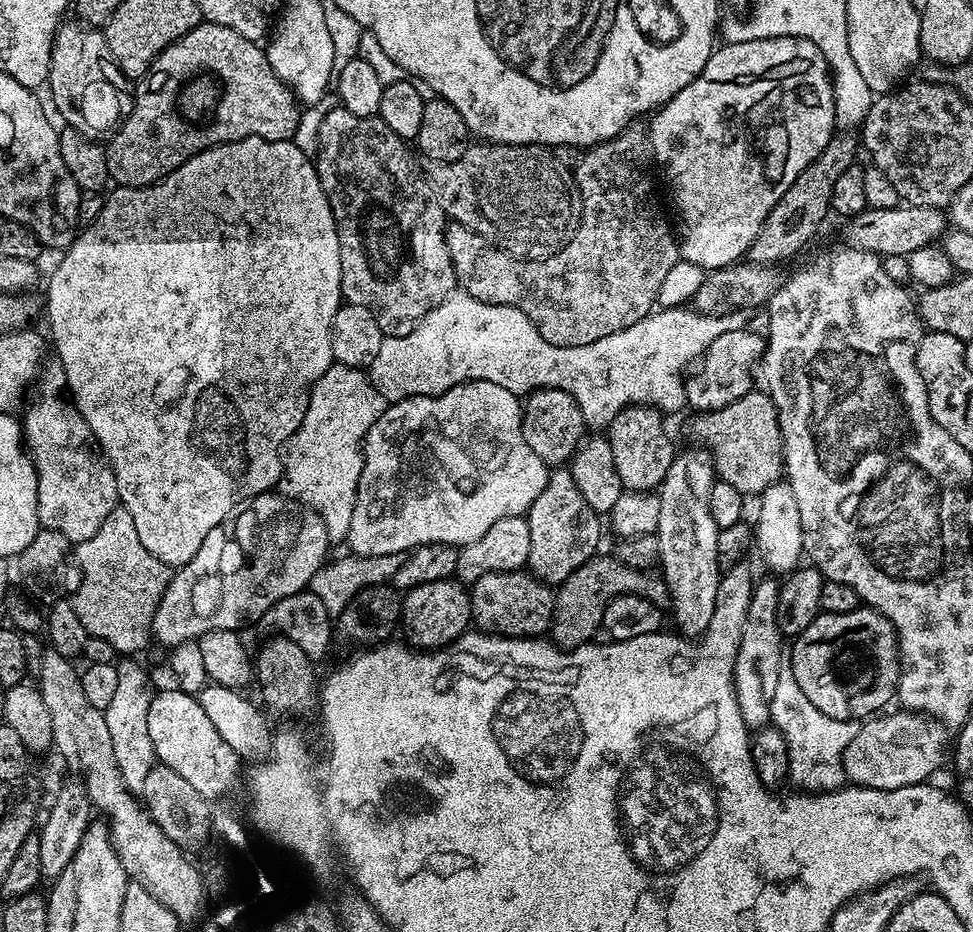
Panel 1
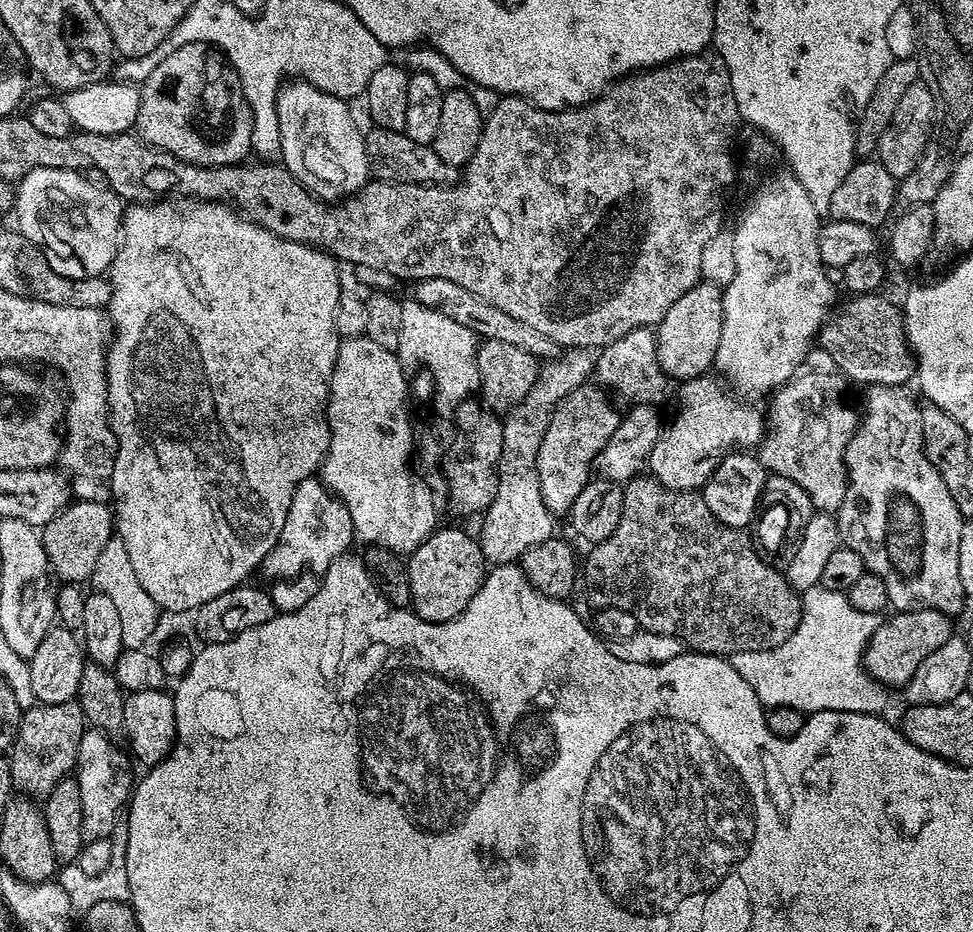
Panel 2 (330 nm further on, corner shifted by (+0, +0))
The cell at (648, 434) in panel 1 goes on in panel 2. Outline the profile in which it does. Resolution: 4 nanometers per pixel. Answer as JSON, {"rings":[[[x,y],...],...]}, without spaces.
{"rings":[[[701,282],[686,290],[686,294],[682,294],[682,298],[678,298],[678,302],[666,310],[655,329],[658,362],[665,376],[683,382],[705,375],[715,365],[718,338],[722,334],[723,301],[721,285]]]}

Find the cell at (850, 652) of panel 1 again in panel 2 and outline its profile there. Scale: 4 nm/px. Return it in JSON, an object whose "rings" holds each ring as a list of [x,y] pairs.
{"rings":[[[919,608],[913,612],[897,611],[892,615],[884,618],[889,620],[881,619],[869,638],[864,651],[864,671],[889,689],[900,690],[910,682],[918,666],[954,635],[954,620],[953,617],[929,608]]]}

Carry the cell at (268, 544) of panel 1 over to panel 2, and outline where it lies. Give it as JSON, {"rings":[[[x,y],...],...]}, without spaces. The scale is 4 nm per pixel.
{"rings":[[[319,479],[304,480],[294,490],[290,510],[286,514],[286,526],[278,534],[278,542],[266,554],[262,572],[269,576],[269,581],[285,580],[297,576],[300,572],[322,574],[336,561],[345,555],[354,544],[354,533],[350,522],[350,510],[335,494],[328,491]]]}

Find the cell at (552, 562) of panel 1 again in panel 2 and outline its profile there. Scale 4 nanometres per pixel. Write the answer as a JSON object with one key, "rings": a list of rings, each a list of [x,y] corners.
{"rings":[[[589,382],[583,384],[578,390],[566,394],[566,398],[560,400],[560,404],[554,410],[550,418],[550,426],[546,426],[546,435],[542,437],[542,446],[538,446],[536,455],[536,469],[540,475],[540,489],[546,506],[552,511],[553,517],[567,517],[574,506],[574,498],[582,494],[582,490],[588,485],[594,476],[594,461],[602,446],[610,442],[610,434],[618,430],[622,419],[621,413],[616,413],[616,408],[611,404],[609,393],[603,387]]]}

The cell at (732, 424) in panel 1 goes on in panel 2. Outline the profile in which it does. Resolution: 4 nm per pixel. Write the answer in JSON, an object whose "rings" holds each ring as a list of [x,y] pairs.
{"rings":[[[801,371],[775,389],[772,406],[766,410],[766,431],[758,445],[758,459],[771,475],[798,482],[810,494],[815,511],[835,514],[846,498],[844,455],[861,413],[848,401],[849,381],[839,371],[831,371]]]}

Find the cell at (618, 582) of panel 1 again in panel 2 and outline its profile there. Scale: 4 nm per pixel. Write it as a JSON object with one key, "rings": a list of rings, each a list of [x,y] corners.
{"rings":[[[651,474],[635,476],[624,485],[622,518],[618,522],[618,530],[614,530],[614,534],[610,534],[610,538],[595,545],[589,552],[592,553],[589,554],[588,561],[585,564],[583,561],[582,564],[582,588],[588,591],[588,600],[592,603],[593,609],[630,610],[643,631],[654,634],[670,634],[681,640],[694,652],[709,652],[711,656],[730,658],[742,650],[770,650],[774,646],[782,646],[782,642],[786,642],[786,638],[790,638],[790,634],[794,634],[802,615],[801,593],[790,586],[787,575],[777,565],[761,555],[747,531],[731,528],[718,518],[714,518],[710,506],[706,506],[703,495],[699,491],[675,492],[659,484]]]}

